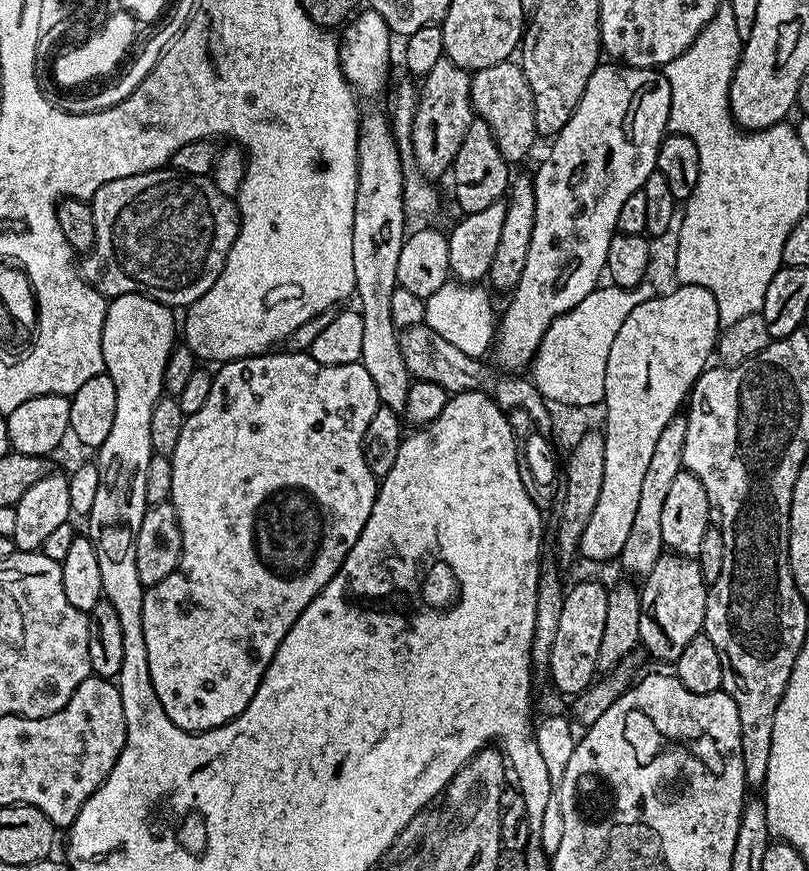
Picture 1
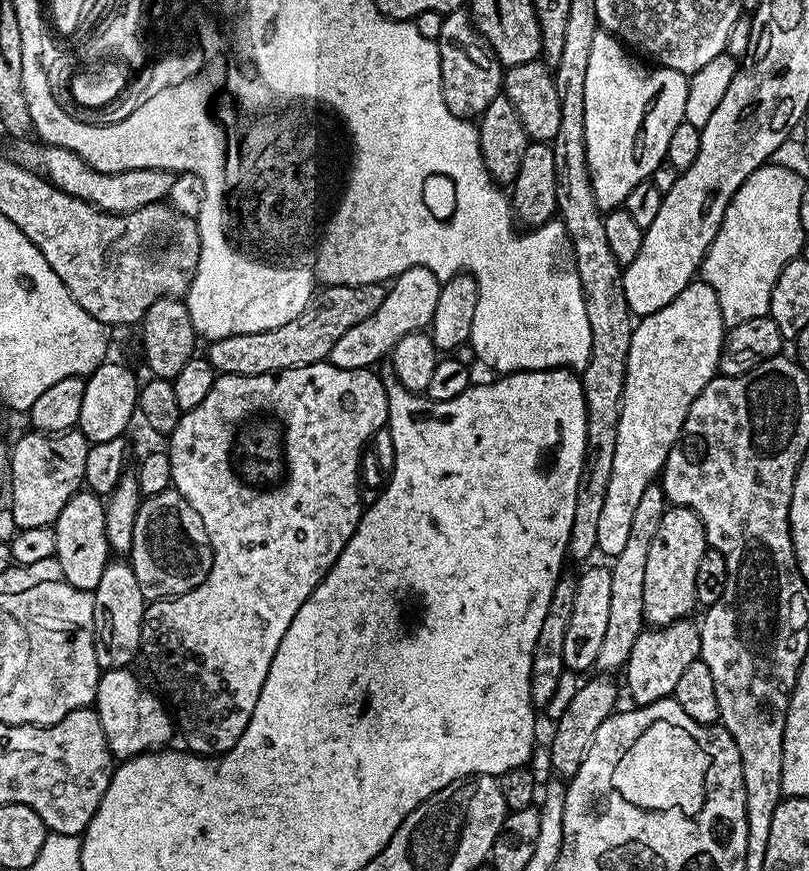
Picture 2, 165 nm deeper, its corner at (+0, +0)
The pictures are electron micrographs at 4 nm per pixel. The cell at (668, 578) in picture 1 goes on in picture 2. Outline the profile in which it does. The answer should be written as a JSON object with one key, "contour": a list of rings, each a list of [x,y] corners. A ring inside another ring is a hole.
{"contour":[[[688,618],[675,620],[673,624],[652,626],[638,634],[638,642],[634,642],[634,650],[630,650],[626,665],[628,692],[632,695],[633,705],[669,699],[686,666],[700,659],[700,629],[692,622]]]}

